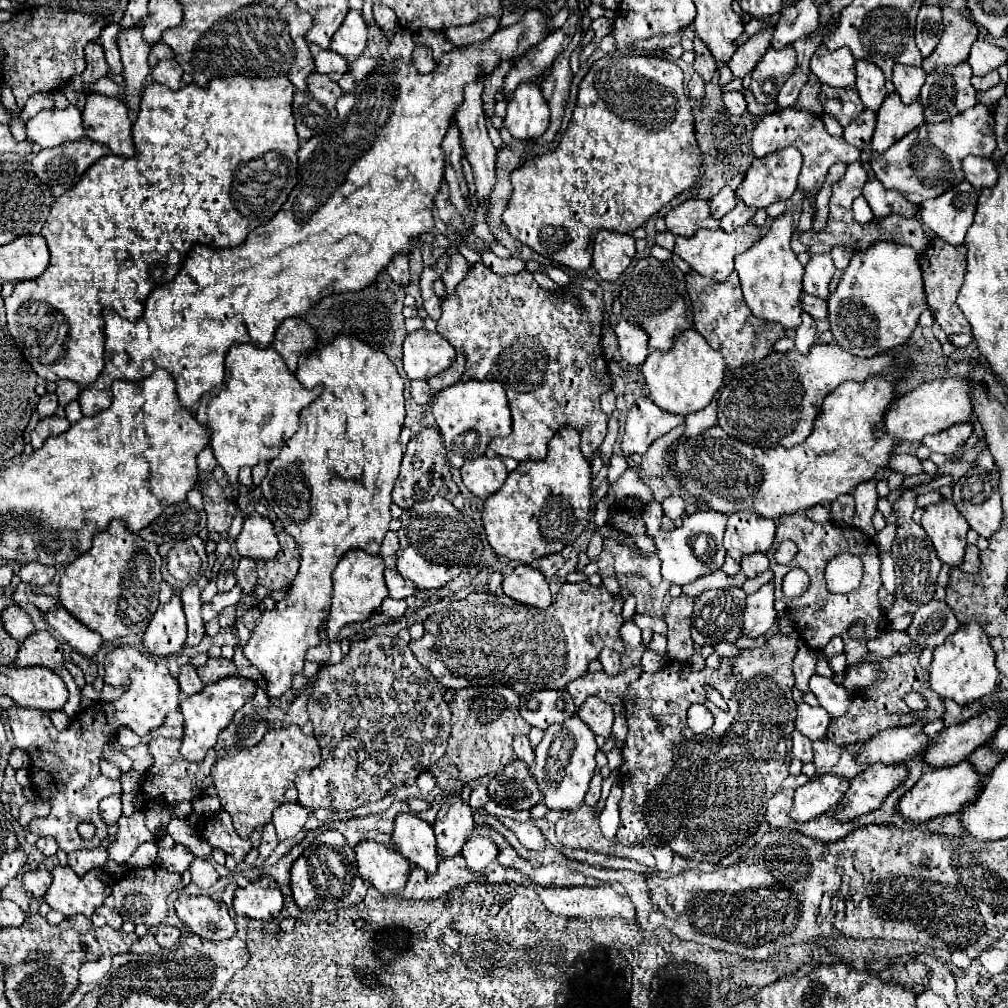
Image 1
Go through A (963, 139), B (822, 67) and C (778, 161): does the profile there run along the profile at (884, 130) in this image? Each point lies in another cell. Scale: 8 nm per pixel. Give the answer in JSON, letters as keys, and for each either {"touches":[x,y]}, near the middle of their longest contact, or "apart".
{"A":{"touches":[899,139]},"B":"apart","C":"apart"}

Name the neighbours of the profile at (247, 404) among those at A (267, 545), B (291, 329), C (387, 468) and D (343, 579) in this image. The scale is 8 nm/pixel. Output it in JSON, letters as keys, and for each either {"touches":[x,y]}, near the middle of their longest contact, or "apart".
{"A":{"touches":[235,539]},"B":{"touches":[282,359]},"C":{"touches":[297,429]},"D":"apart"}

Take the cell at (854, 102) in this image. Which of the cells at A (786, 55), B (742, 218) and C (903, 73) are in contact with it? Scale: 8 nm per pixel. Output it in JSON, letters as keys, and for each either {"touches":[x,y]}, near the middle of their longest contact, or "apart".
{"A":"apart","B":"apart","C":"apart"}

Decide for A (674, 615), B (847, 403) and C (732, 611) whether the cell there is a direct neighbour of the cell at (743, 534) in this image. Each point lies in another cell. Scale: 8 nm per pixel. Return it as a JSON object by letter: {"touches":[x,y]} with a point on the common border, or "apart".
{"A":"apart","B":{"touches":[753,512]},"C":"apart"}

